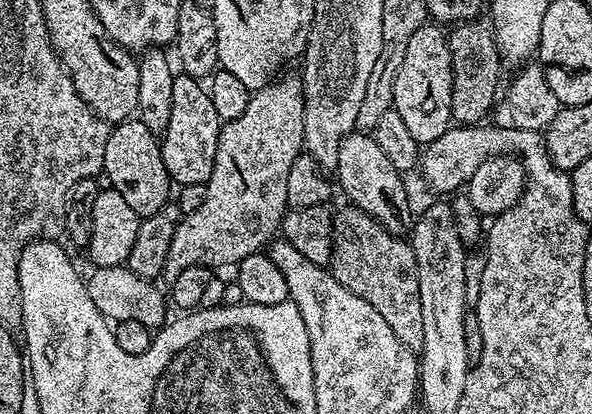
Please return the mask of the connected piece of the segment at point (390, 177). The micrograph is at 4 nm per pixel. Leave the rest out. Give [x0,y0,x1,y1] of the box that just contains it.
[336,132,411,236]

